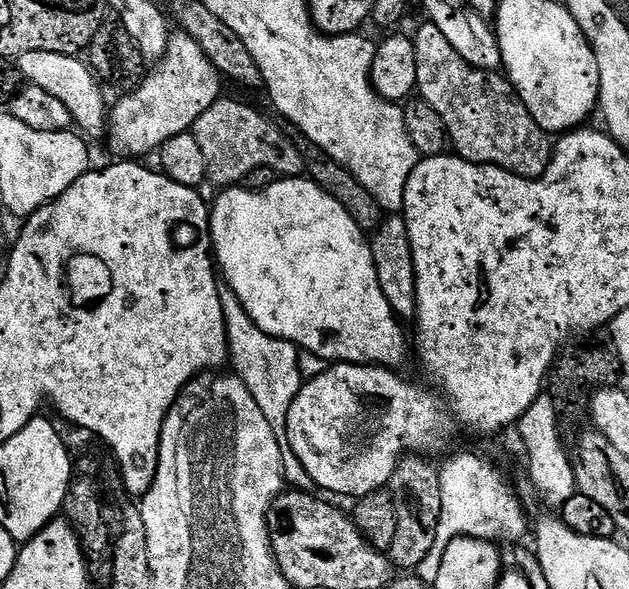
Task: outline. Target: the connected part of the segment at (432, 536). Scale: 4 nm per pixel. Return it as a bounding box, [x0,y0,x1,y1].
[386,458,442,570]

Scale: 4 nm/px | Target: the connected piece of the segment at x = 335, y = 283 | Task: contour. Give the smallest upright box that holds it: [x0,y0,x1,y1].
[210,175,410,366]

